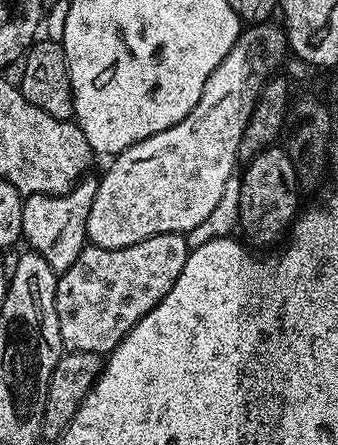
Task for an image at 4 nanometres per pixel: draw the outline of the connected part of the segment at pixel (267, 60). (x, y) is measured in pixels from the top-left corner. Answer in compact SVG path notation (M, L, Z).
M270 21L251 24L240 33L239 39L233 44L233 48L229 48L229 56L225 56L225 60L221 60L221 64L217 64L217 68L209 76L209 80L205 80L205 88L201 92L201 100L197 100L193 112L189 112L189 116L185 116L185 120L173 124L173 128L165 128L165 132L157 132L157 136L149 136L145 140L131 145L110 161L112 163L109 168L99 178L97 194L94 196L92 207L89 208L87 241L90 245L100 246L101 248L129 248L133 244L141 244L141 240L149 240L158 234L181 234L186 236L190 230L197 228L197 224L202 224L209 217L209 212L213 212L213 208L221 201L221 192L225 192L227 181L236 173L235 162L238 163L240 161L239 145L241 144L241 136L249 124L249 116L253 116L253 104L257 104L261 88L266 84L268 78L278 71L275 69L282 64L283 53L287 54L289 50L288 38L284 27L279 24L277 26L271 25Z

